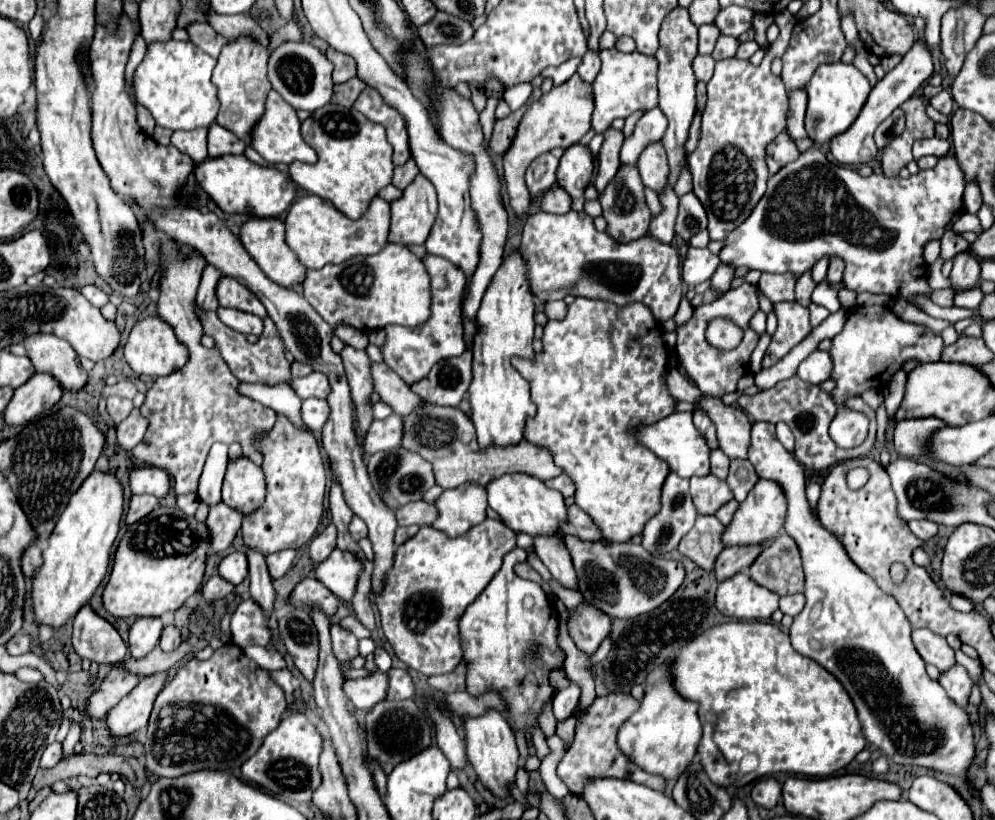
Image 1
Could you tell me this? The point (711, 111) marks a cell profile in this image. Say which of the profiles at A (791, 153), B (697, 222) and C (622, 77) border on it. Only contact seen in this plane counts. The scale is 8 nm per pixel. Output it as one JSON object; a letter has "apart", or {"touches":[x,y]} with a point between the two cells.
{"A":{"touches":[766,148]},"B":{"touches":[702,206]},"C":"apart"}

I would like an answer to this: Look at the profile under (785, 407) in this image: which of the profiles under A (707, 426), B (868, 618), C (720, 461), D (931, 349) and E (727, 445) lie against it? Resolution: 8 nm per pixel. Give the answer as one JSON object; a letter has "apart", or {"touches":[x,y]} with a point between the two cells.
{"A":"apart","B":{"touches":[798,461]},"C":"apart","D":{"touches":[848,396]},"E":{"touches":[745,412]}}

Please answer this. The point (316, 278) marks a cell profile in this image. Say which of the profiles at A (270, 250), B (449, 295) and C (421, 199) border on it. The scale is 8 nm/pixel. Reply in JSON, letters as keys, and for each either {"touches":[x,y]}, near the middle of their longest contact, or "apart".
{"A":{"touches":[305,276]},"B":{"touches":[430,304]},"C":{"touches":[398,243]}}

